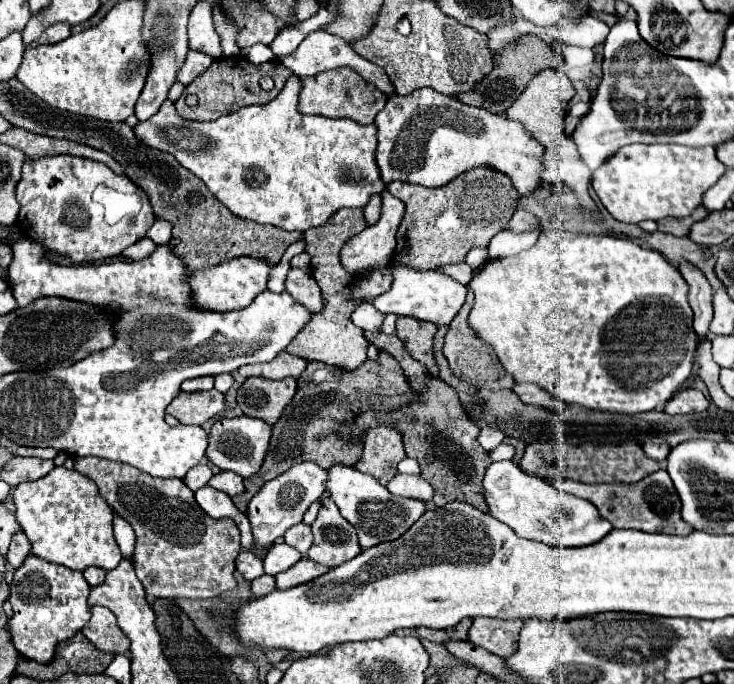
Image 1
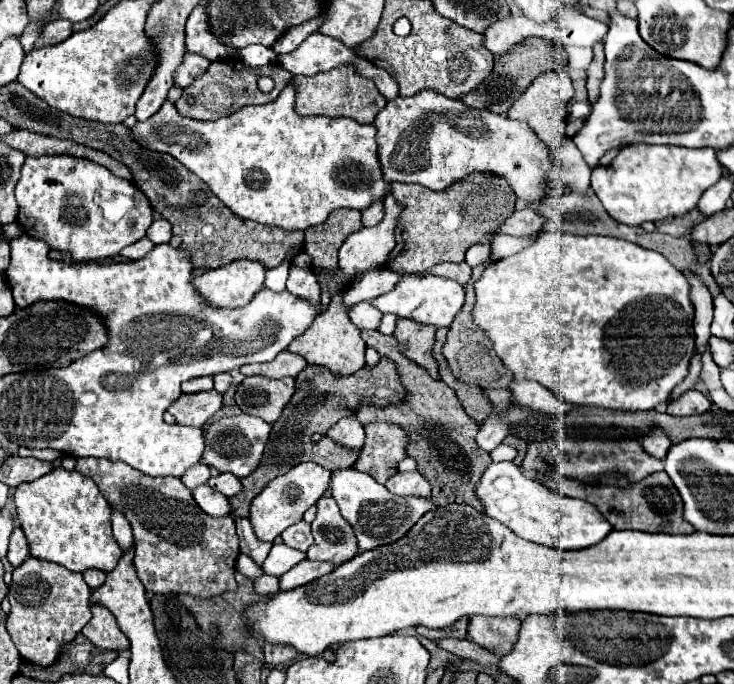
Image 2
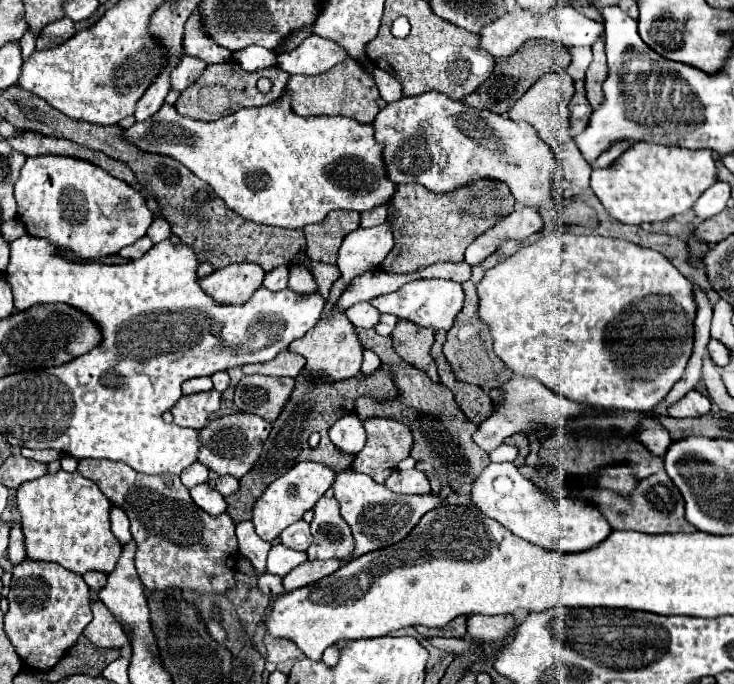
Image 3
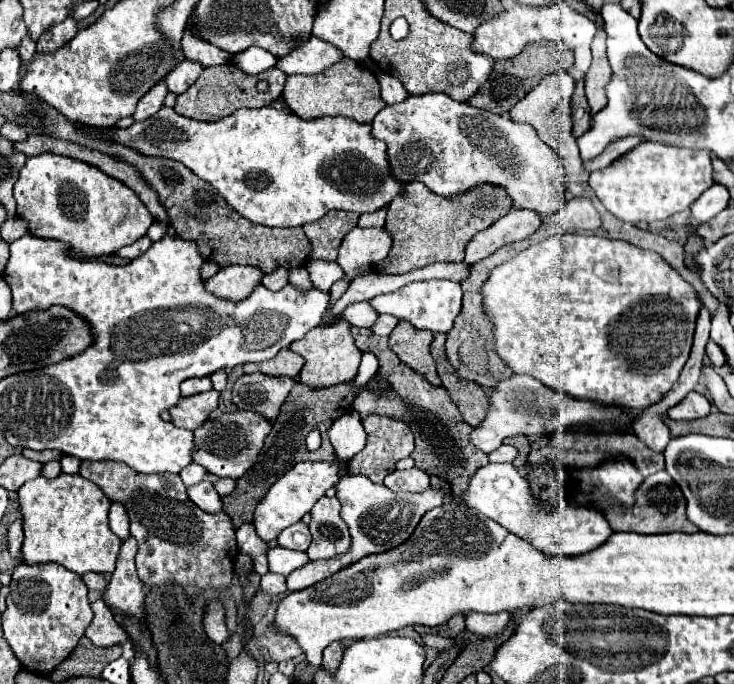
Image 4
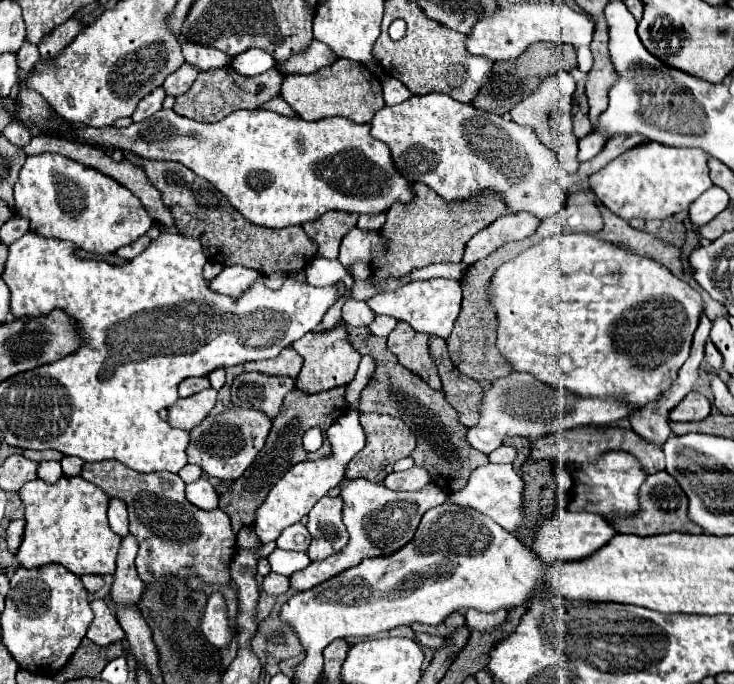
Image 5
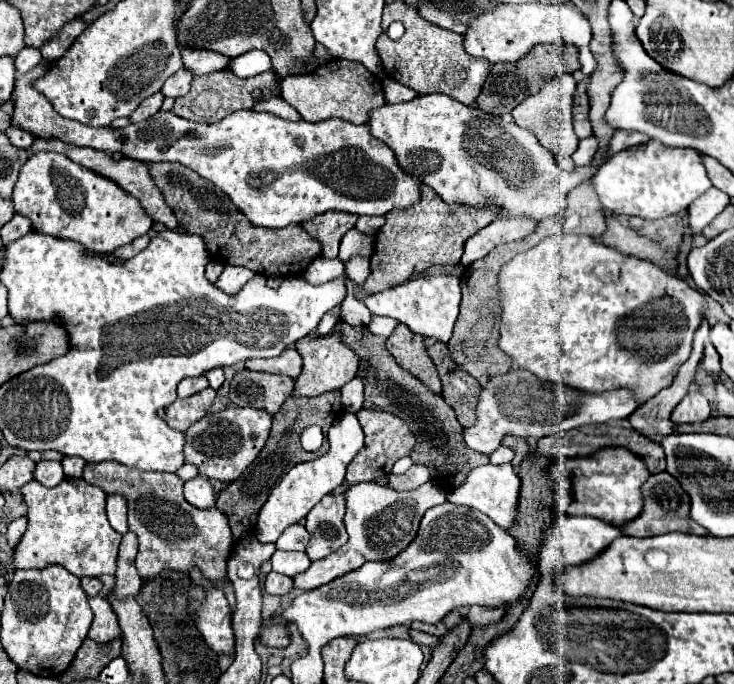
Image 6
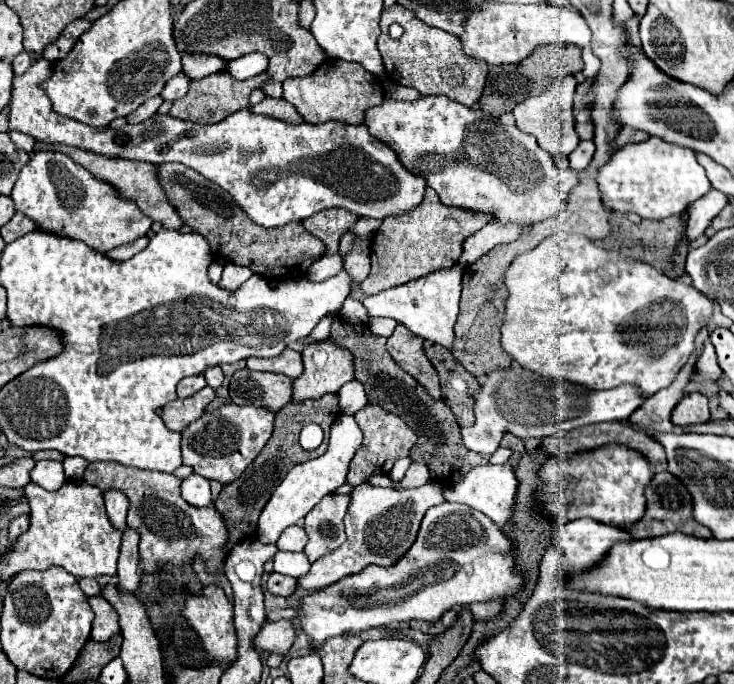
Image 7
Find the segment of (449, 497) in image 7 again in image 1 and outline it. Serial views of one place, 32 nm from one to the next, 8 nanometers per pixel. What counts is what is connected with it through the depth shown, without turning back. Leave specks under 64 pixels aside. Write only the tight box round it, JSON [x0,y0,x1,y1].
[482,462,612,548]

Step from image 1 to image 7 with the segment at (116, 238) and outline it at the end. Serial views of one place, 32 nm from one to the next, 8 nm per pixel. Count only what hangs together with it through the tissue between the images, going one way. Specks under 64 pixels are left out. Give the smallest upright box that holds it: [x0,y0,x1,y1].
[10,150,152,252]

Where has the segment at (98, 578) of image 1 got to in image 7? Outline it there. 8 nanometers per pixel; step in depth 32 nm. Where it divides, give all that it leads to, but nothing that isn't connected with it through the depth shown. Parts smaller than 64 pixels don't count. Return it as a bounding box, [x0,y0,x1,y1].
[78,578,100,596]

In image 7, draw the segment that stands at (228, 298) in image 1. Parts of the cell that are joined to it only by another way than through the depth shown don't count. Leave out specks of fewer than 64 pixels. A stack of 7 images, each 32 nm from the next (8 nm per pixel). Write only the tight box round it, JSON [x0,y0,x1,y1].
[220,262,252,290]

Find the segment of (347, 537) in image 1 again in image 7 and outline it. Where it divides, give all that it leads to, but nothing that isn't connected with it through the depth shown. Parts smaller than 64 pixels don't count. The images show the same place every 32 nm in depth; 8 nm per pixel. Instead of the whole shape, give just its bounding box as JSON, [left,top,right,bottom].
[304,494,350,562]

